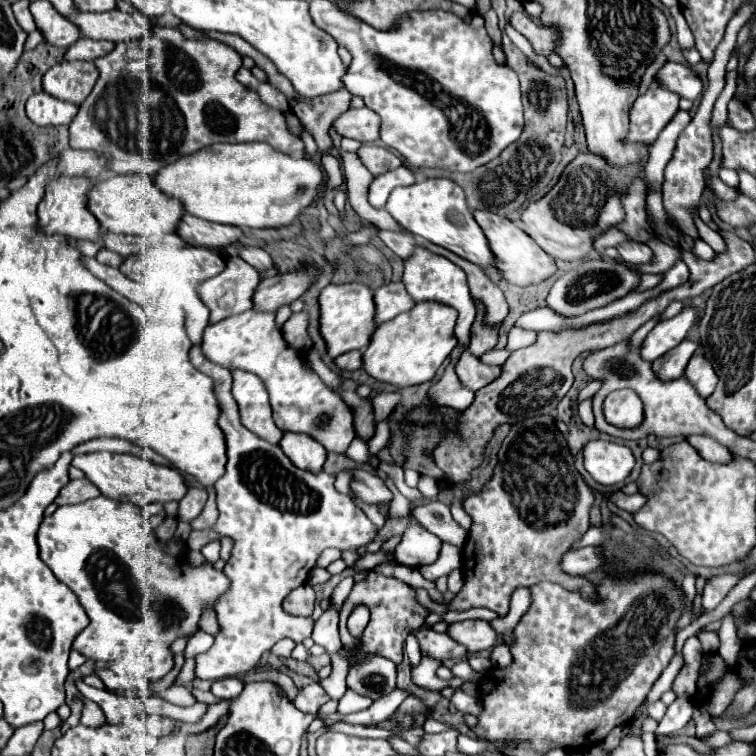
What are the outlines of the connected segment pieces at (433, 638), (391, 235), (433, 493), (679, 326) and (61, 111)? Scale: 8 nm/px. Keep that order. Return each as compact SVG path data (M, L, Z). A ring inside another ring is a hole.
M422 626L414 634L416 634L418 642L420 642L422 654L428 654L432 658L446 660L446 658L464 658L468 654L468 648L458 644L454 638L450 638L448 632L436 632L432 628Z
M380 230L378 236L402 260L410 258L412 252L414 252L414 248L416 248L416 238L412 234L396 234L396 232L388 232L388 230Z
M421 476L420 481L418 483L418 489L420 490L420 492L422 492L422 495L428 499L435 498L439 492L439 487L436 480L428 476Z
M684 308L672 320L658 322L642 342L642 348L640 348L642 360L654 362L662 354L666 354L668 350L678 346L686 338L686 332L692 328L694 320L696 320L696 310Z
M46 92L34 94L26 104L28 118L38 126L70 124L72 118L76 116L76 112L78 112L78 106L74 106L70 102L56 100L52 96L48 96Z

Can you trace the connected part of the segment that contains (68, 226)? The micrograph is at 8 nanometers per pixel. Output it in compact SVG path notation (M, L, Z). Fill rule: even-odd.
M56 178L48 184L46 196L38 204L38 230L44 234L62 234L74 240L88 240L98 242L100 240L100 228L96 224L96 218L84 208L84 192L94 182L88 182L84 178Z

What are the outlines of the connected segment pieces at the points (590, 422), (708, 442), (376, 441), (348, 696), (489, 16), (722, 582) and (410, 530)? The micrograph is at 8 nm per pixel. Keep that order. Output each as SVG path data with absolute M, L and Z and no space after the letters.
M586 398L584 402L578 404L578 412L580 412L580 418L586 426L594 426L594 416L592 416L592 398Z
M690 436L688 442L708 462L716 462L716 464L730 464L732 462L732 454L728 452L728 448L724 448L722 444L718 444L716 440L712 440L708 436Z
M388 418L378 423L375 435L368 442L370 454L377 456L377 452L385 447L389 438Z
M348 688L346 694L338 702L338 714L352 714L356 710L368 708L370 704L372 704L372 700L368 696L362 696L362 694L358 694L358 692L354 692L354 690Z
M490 8L490 10L484 14L484 20L486 20L486 32L488 32L490 40L494 42L494 46L500 46L502 32L500 32L500 28L498 28L498 16L496 16L496 12Z
M724 574L724 576L716 576L716 578L712 578L710 582L706 582L704 592L702 592L702 608L704 608L706 612L714 610L714 608L720 604L720 600L736 586L738 580L740 580L738 576Z
M416 520L408 522L408 528L402 534L400 544L394 550L394 558L404 566L424 566L432 564L438 558L442 540L420 526Z

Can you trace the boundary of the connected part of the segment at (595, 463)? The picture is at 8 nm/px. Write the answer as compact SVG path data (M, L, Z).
M590 440L584 446L584 468L598 484L614 486L624 482L634 468L634 454L624 444Z

